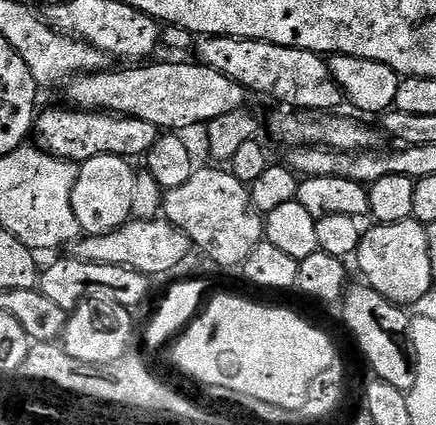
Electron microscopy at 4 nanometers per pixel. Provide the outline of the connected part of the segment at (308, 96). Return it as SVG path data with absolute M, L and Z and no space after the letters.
M244 37L198 38L193 50L198 64L208 65L213 71L221 71L231 81L252 94L264 93L280 101L291 111L310 111L315 115L327 115L339 111L345 105L341 87L333 79L326 60L320 54L293 47L281 47L268 41L254 41Z

